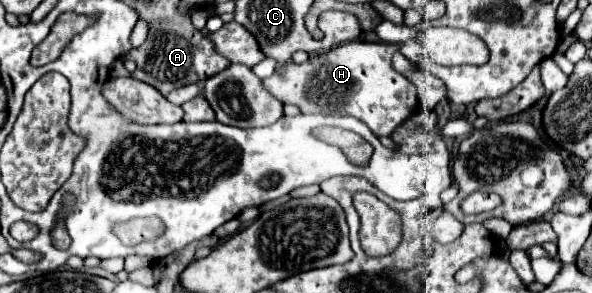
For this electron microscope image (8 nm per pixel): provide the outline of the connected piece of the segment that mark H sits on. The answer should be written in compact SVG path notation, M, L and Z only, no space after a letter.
M342 43L328 53L310 57L302 65L284 63L272 77L264 79L264 87L282 103L296 105L302 113L350 115L364 121L376 137L392 135L418 107L414 83L392 69L392 55L396 51L398 45L392 43Z

